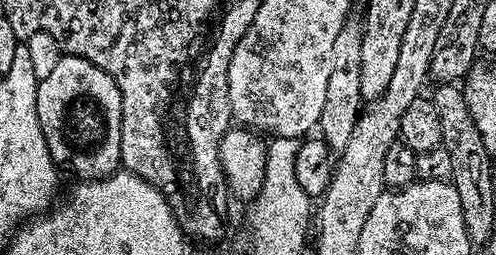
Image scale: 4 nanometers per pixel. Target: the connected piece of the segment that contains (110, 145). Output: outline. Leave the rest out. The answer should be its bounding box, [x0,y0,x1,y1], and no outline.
[34,54,122,181]

